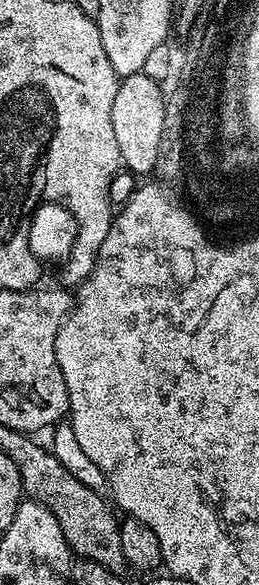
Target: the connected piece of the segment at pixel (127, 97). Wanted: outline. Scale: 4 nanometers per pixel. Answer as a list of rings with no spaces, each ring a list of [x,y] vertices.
[[[140,71],[118,81],[116,99],[112,101],[112,131],[120,146],[121,167],[135,174],[149,174],[156,166],[160,134],[163,133],[165,94],[163,85]]]

